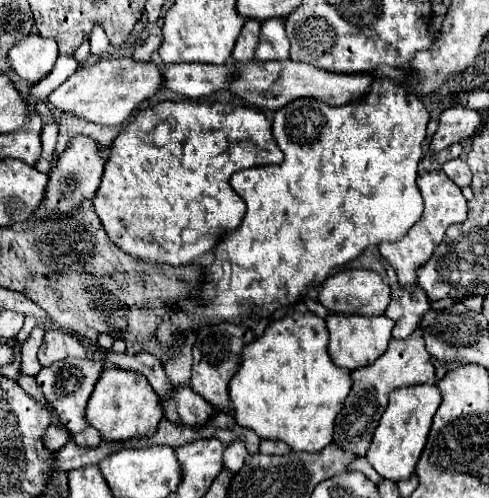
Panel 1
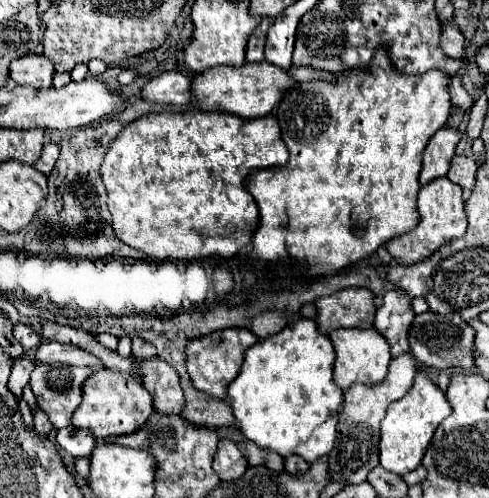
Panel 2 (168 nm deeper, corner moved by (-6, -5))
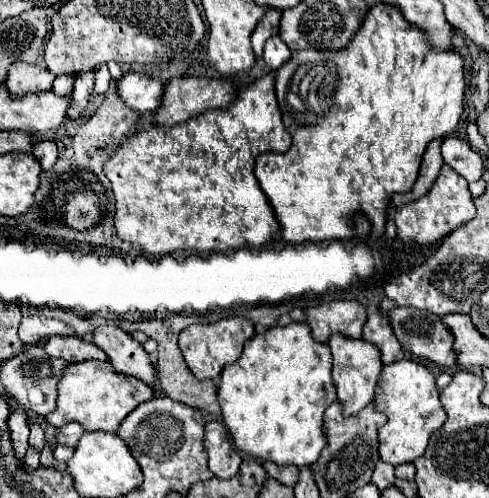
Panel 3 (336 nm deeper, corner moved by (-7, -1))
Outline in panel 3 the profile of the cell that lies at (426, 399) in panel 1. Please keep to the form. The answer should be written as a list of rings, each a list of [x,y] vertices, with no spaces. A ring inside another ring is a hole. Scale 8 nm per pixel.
[[[401,359],[393,365],[383,367],[375,401],[379,411],[387,415],[387,423],[379,429],[379,457],[381,461],[395,467],[421,457],[427,449],[431,433],[437,431],[447,419],[433,373],[425,365],[411,359]]]

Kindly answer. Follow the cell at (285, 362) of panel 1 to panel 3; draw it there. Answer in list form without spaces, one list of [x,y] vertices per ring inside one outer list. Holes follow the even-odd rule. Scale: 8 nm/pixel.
[[[291,323],[291,325],[285,325],[285,327],[275,325],[275,327],[267,329],[267,333],[251,337],[245,343],[241,359],[235,361],[233,365],[225,367],[225,371],[221,375],[221,383],[219,383],[219,403],[221,403],[221,411],[223,411],[223,421],[225,421],[227,429],[233,435],[235,447],[239,451],[245,451],[245,453],[253,455],[253,457],[259,457],[263,461],[273,461],[277,465],[303,467],[303,465],[311,465],[311,463],[315,463],[319,459],[319,453],[323,451],[323,445],[327,445],[327,437],[323,437],[323,413],[325,413],[327,405],[331,405],[333,401],[337,401],[337,397],[335,397],[335,385],[331,381],[331,351],[329,351],[327,343],[319,343],[319,341],[315,341],[311,337],[311,329],[309,329],[307,323]]]

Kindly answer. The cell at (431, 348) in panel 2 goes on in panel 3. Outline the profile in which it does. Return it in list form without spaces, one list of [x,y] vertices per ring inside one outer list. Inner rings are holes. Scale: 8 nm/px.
[[[395,307],[389,311],[389,319],[405,351],[445,367],[457,365],[451,331],[443,325],[441,317],[411,307]]]

